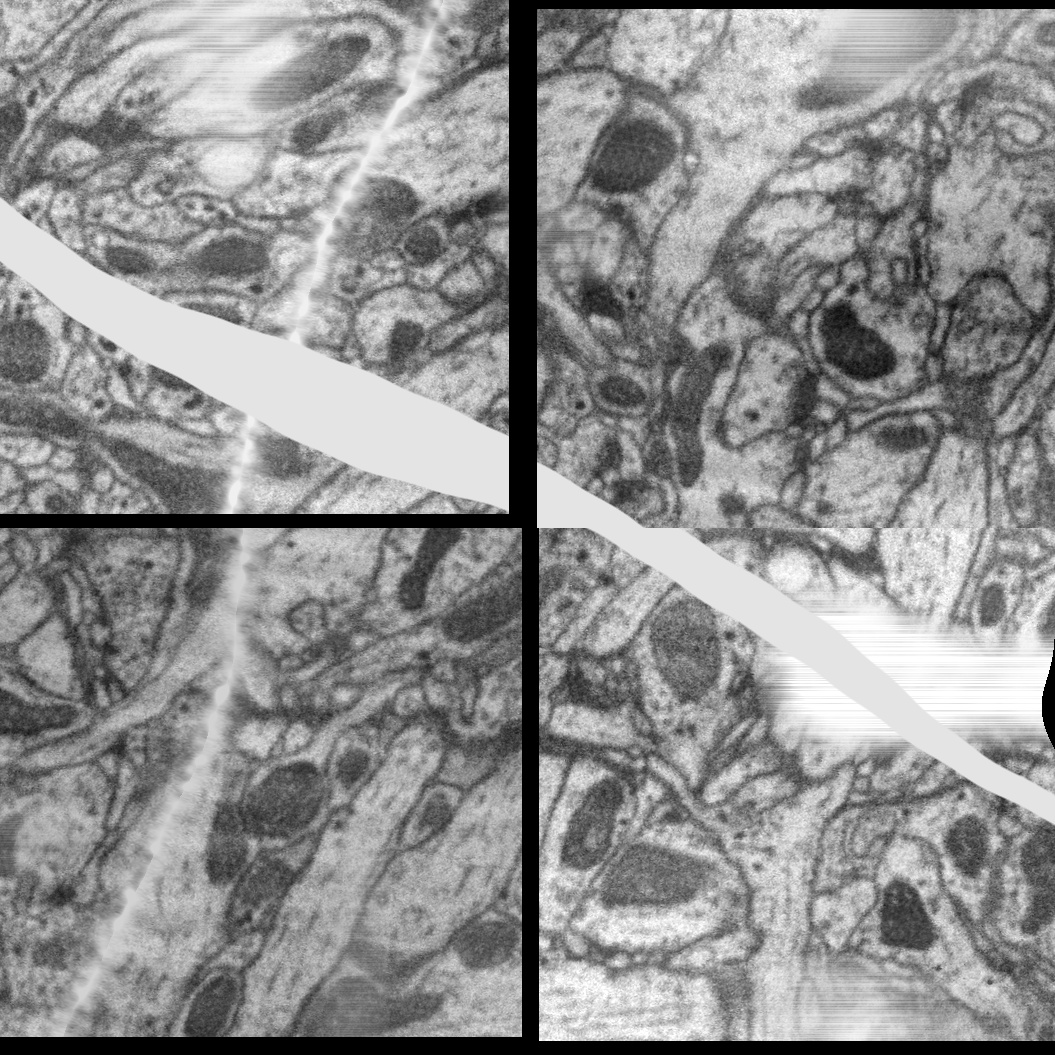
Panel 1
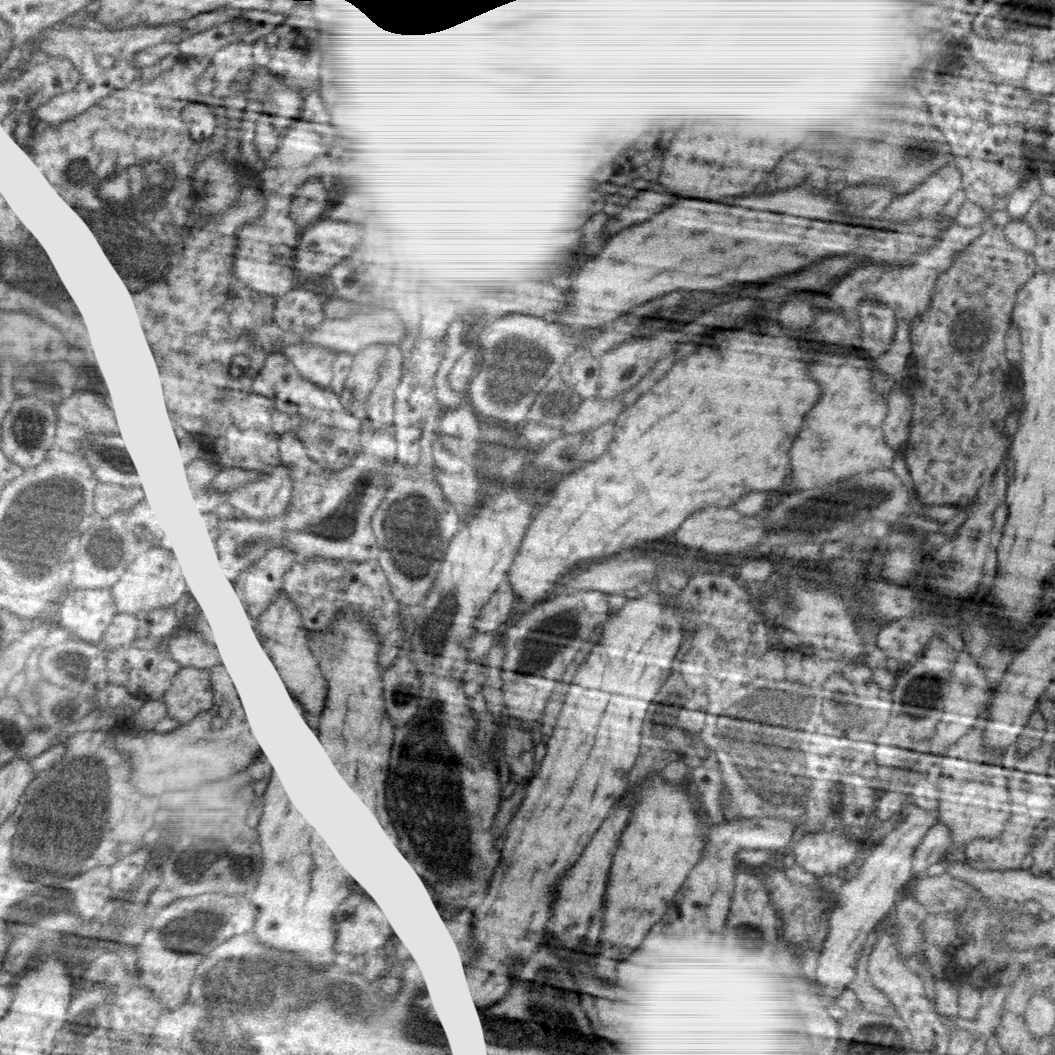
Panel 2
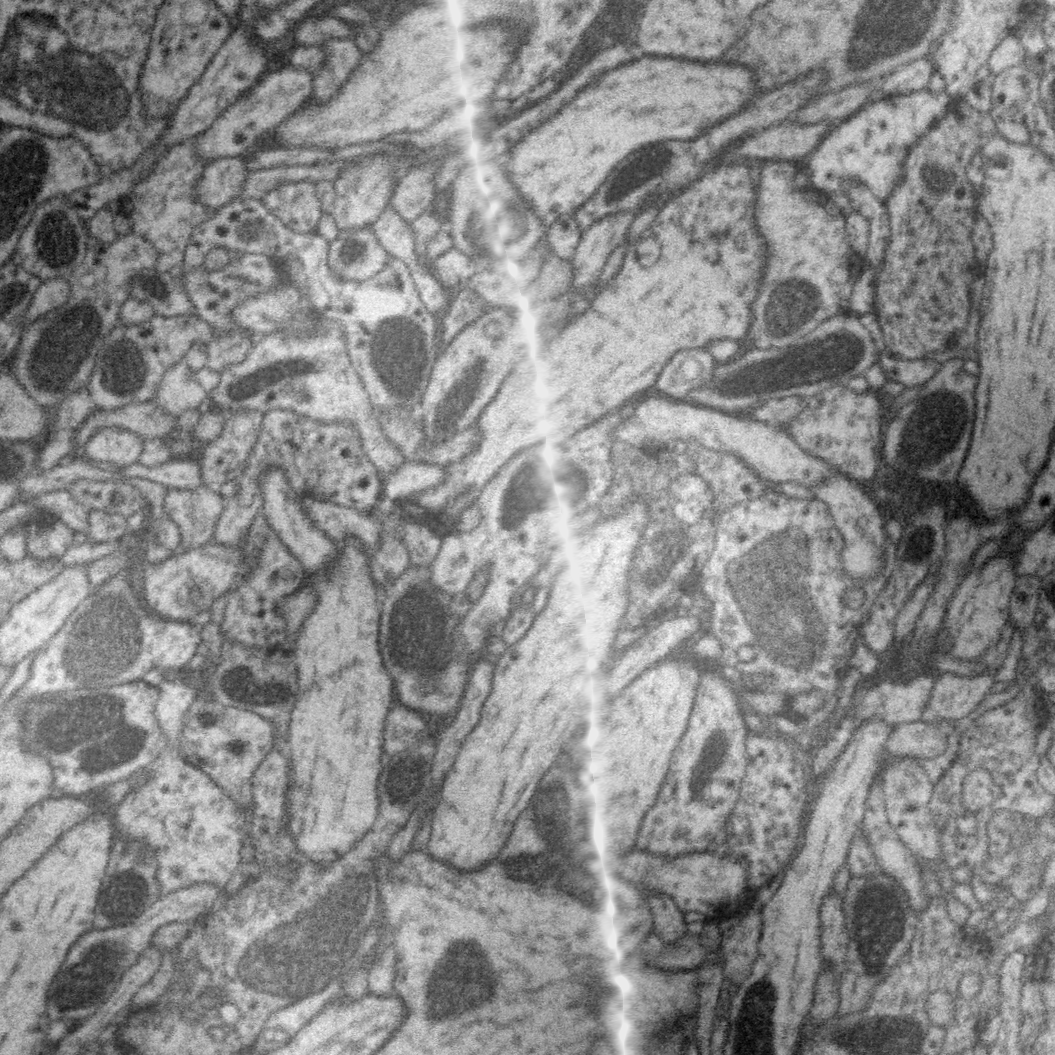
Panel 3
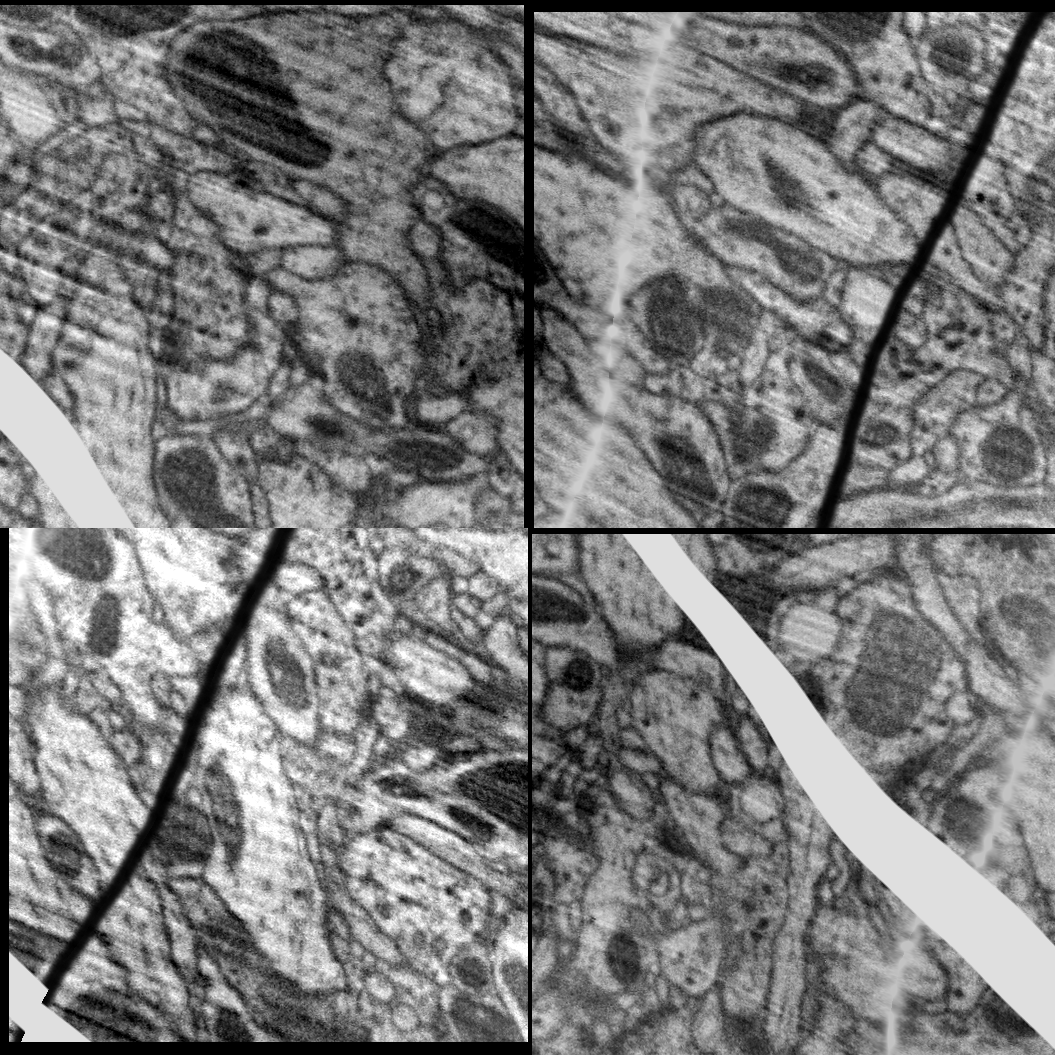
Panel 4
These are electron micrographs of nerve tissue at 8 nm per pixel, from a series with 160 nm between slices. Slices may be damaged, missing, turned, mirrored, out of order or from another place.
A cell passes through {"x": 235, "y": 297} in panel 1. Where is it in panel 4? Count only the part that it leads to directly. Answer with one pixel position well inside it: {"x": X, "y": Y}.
{"x": 877, "y": 437}

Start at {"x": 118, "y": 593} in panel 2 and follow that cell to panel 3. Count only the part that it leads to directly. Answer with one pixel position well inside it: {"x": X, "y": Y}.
{"x": 176, "y": 391}

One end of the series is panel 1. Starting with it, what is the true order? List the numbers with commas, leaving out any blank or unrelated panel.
1, 4, 3, 2

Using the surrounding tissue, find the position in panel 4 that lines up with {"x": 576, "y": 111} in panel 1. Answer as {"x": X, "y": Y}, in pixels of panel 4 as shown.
{"x": 558, "y": 197}

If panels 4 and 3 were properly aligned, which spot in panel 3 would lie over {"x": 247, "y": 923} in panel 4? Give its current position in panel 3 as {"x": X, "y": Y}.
{"x": 341, "y": 866}

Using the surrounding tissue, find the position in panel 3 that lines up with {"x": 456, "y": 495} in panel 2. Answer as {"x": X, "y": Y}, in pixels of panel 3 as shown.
{"x": 447, "y": 330}

